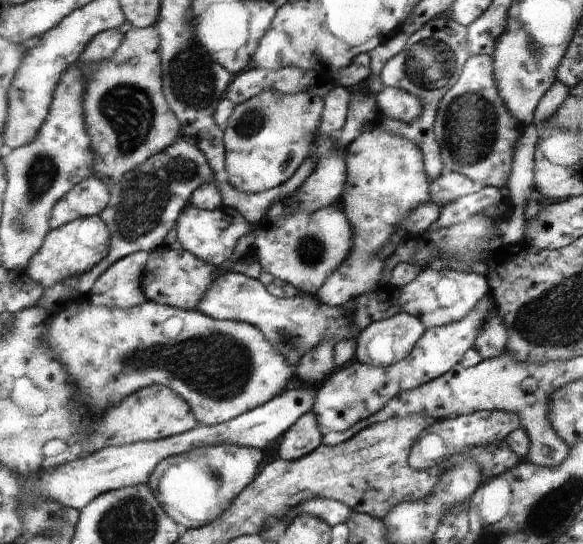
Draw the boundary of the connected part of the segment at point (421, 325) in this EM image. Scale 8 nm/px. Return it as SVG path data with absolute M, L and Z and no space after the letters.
M404 311L394 314L390 318L383 318L372 325L368 325L356 337L355 360L372 366L394 365L412 352L420 337L427 332L426 324L415 315Z

